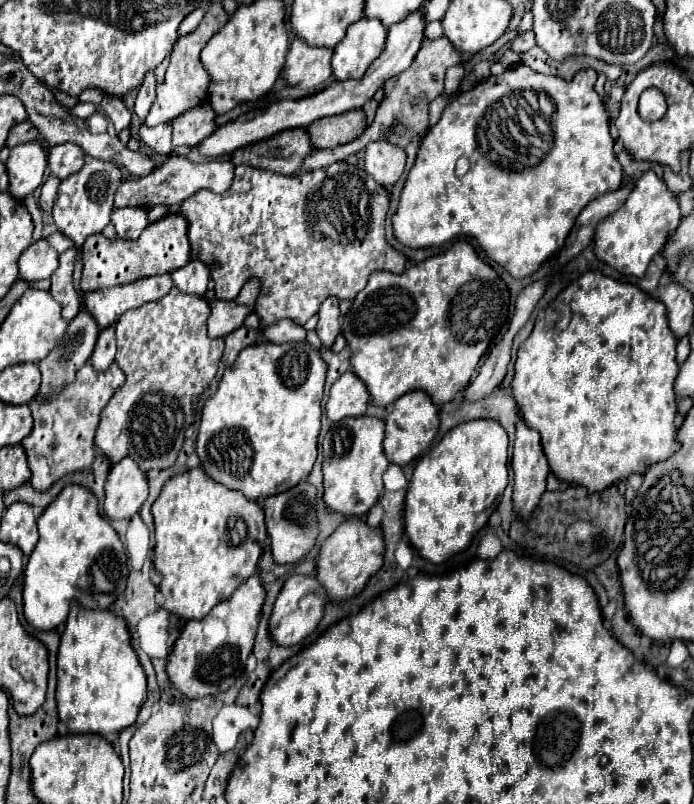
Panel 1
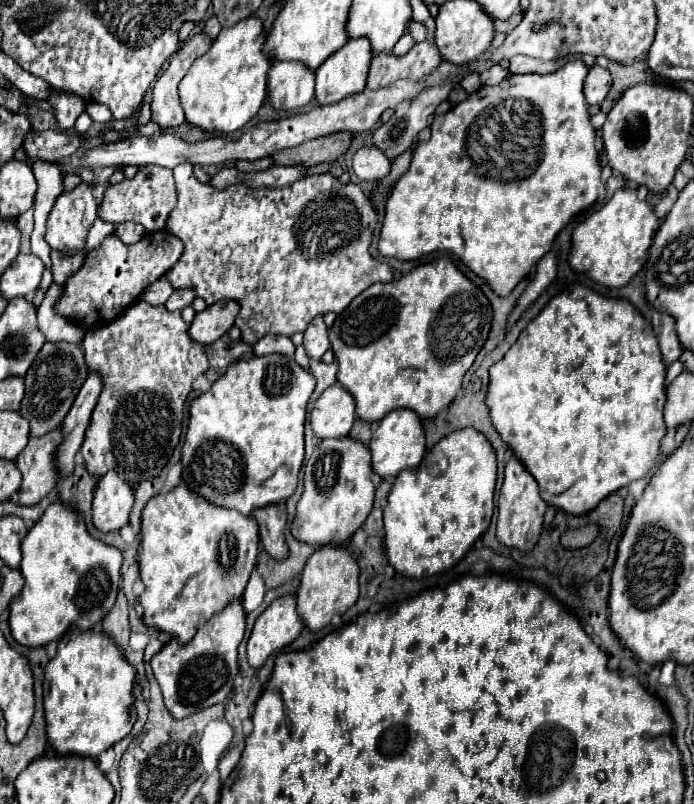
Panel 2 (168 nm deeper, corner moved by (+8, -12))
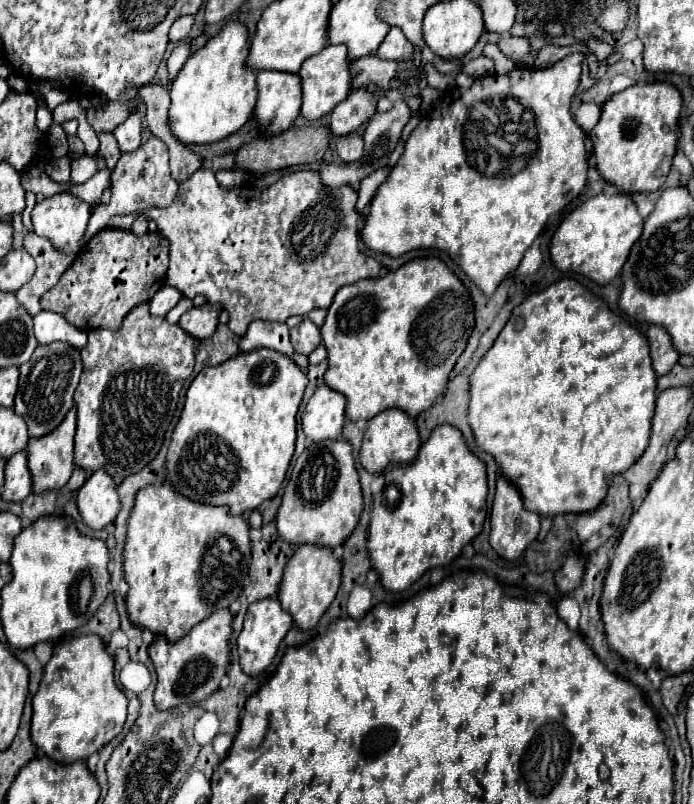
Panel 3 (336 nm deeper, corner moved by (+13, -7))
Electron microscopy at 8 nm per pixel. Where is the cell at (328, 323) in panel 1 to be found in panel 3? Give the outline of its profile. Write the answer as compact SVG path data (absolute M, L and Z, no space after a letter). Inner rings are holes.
M304 318L300 322L300 326L290 330L290 340L292 340L292 346L296 352L310 354L322 342L320 328L310 318Z

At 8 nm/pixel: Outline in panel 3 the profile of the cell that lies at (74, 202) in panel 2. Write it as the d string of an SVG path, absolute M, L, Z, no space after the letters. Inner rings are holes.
M70 192L54 194L38 202L32 210L34 232L48 238L62 252L76 252L86 234L90 204Z

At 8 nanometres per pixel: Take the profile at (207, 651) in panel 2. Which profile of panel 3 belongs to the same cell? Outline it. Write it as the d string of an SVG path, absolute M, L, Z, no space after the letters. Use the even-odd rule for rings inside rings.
M224 608L212 612L212 616L202 620L202 624L196 624L178 642L168 642L164 636L156 636L148 652L158 674L154 702L160 710L170 710L182 704L198 704L220 688L220 680L230 664L230 634L232 612Z

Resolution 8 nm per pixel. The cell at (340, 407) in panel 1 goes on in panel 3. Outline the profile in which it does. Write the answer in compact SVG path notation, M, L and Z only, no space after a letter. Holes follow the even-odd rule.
M322 384L308 400L302 412L302 430L316 442L324 438L340 438L346 422L346 398Z

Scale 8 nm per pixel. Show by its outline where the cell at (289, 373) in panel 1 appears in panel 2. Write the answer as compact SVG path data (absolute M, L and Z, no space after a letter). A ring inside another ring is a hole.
M263 355L229 365L209 391L195 397L189 405L189 427L183 443L183 483L211 501L231 507L243 515L271 503L283 503L297 487L297 475L303 463L303 425L307 401L315 389L315 377L283 355Z

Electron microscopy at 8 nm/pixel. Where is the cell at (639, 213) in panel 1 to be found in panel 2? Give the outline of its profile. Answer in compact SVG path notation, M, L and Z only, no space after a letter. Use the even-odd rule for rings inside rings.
M619 189L599 211L573 229L569 265L605 287L623 287L641 271L657 227L659 221L649 203L639 201L635 189Z

